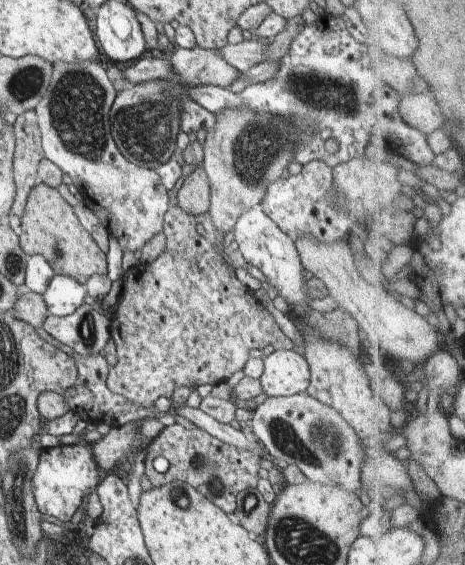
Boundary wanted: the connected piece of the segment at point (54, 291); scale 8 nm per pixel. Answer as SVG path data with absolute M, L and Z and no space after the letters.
M54 274L48 284L48 291L43 293L50 316L67 316L74 313L88 295L86 285L78 283L70 275Z

